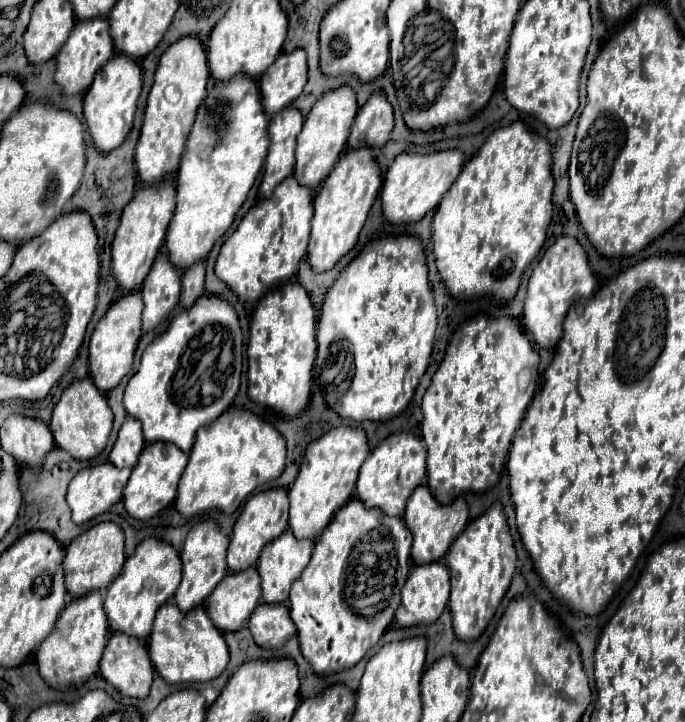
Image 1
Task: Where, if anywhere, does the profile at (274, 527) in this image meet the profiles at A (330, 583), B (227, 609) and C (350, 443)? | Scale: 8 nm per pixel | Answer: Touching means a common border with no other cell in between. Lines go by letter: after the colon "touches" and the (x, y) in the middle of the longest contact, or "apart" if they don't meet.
A: apart
B: touches (241, 570)
C: touches (288, 509)

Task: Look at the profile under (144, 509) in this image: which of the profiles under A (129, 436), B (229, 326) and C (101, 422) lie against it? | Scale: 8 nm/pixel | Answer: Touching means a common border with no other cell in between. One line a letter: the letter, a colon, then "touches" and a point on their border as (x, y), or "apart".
A: touches (139, 456)
B: touches (171, 443)
C: apart

